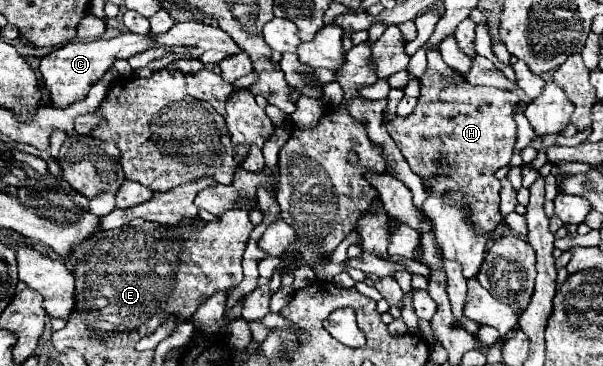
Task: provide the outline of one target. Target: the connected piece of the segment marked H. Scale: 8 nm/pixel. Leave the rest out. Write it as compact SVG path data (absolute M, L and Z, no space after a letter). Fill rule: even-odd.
M439 51L427 53L429 65L427 73L419 79L420 95L419 103L415 111L407 117L395 117L387 123L387 131L401 149L403 157L411 165L411 171L421 177L427 193L447 199L459 209L467 209L467 219L475 227L477 235L491 233L499 221L499 193L501 193L501 181L495 177L495 171L505 167L511 161L513 145L515 145L515 109L521 103L523 91L501 91L493 87L473 87L465 81L465 77L451 67L445 65ZM441 167L449 167L445 175L437 177L437 171Z

